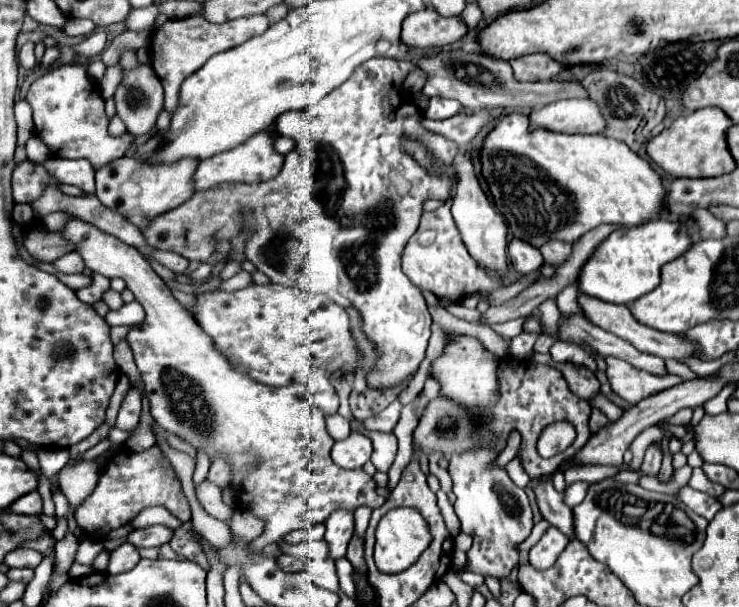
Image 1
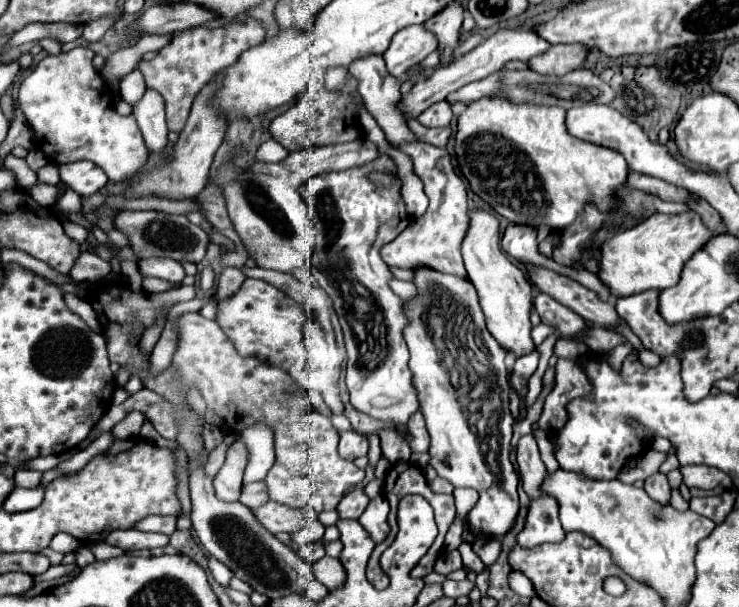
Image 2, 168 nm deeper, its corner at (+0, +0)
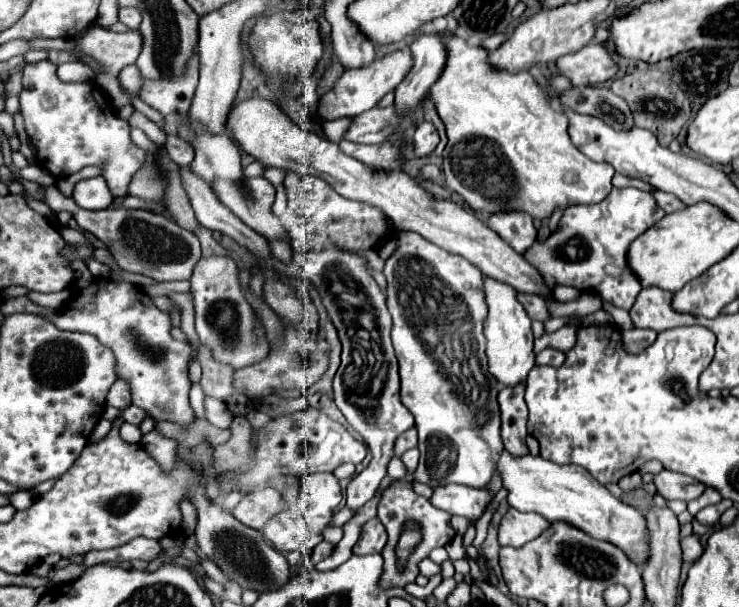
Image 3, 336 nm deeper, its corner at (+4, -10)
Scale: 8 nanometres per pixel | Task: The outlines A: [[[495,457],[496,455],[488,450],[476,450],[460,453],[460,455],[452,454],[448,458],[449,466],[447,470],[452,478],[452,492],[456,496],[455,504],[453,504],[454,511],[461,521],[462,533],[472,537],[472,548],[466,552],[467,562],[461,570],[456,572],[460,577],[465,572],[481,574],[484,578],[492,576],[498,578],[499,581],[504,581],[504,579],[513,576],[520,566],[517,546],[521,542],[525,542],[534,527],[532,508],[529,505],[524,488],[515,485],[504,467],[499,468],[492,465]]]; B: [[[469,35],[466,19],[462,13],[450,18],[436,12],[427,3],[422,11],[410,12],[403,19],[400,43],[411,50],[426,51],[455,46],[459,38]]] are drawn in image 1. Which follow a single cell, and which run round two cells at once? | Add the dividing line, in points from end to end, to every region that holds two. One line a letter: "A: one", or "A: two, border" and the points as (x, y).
A: one
B: one

